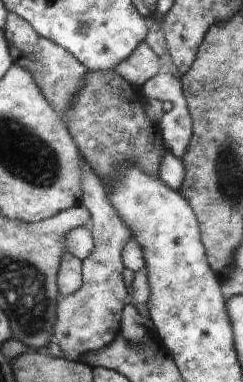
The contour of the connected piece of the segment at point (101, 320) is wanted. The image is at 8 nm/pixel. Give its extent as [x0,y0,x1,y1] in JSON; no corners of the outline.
[55,156,132,360]

